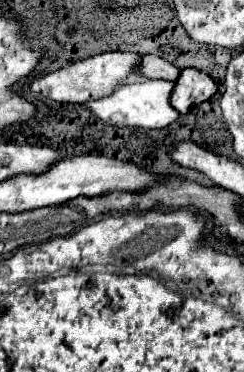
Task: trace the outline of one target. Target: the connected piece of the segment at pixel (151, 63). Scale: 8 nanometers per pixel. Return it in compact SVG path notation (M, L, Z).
M143 55L143 67L139 69L141 75L149 77L149 79L167 79L167 81L175 81L181 73L179 67L175 67L173 63L157 57L157 55Z

